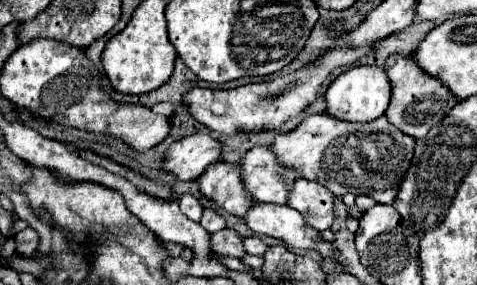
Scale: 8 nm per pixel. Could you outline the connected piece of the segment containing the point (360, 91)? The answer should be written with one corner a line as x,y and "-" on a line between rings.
374,65
350,67
340,77
336,77
332,81
332,85
328,87
326,113
332,117
338,117
342,121
360,121
360,123
374,121
386,113
386,109
390,105
390,95
392,95
392,83
388,81
388,75
384,73
382,67
374,67

